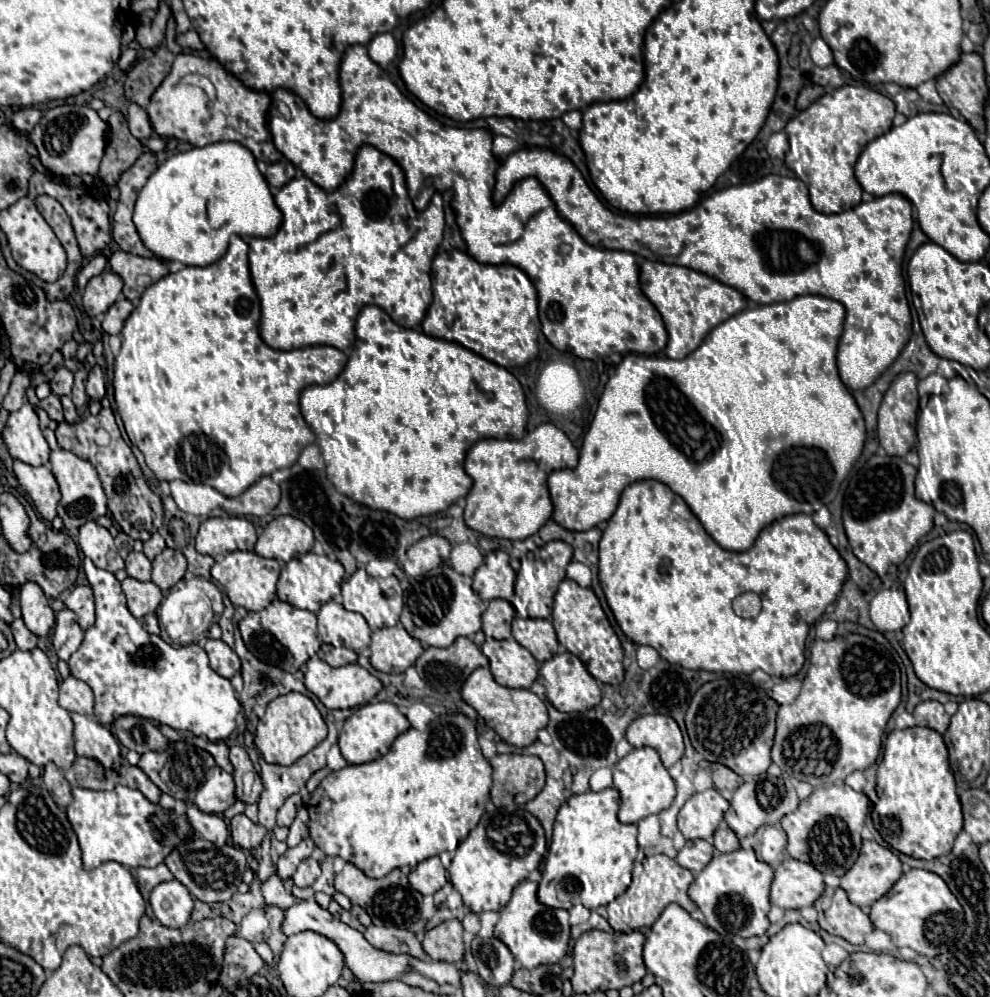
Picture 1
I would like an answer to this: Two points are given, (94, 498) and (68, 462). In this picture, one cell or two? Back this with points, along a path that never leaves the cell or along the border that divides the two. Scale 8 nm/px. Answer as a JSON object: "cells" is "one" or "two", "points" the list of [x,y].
{"cells":"one","points":[[97,484]]}

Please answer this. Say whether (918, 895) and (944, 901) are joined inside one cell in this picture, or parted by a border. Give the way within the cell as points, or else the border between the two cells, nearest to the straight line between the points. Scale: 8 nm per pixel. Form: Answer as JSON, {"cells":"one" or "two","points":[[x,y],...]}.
{"cells":"one","points":[[927,891],[945,897]]}

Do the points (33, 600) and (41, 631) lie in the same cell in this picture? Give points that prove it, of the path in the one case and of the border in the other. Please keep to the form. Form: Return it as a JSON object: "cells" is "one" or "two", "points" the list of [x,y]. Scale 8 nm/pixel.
{"cells":"one","points":[[45,619]]}

